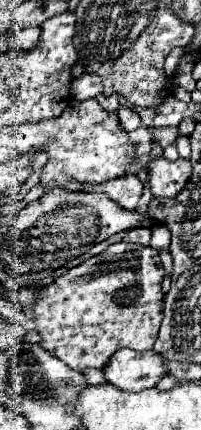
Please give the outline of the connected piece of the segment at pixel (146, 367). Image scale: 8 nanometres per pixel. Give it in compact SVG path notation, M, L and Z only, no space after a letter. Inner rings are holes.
M119 349L101 371L107 383L125 393L155 387L157 381L165 375L163 357L153 349L143 353L133 349Z

